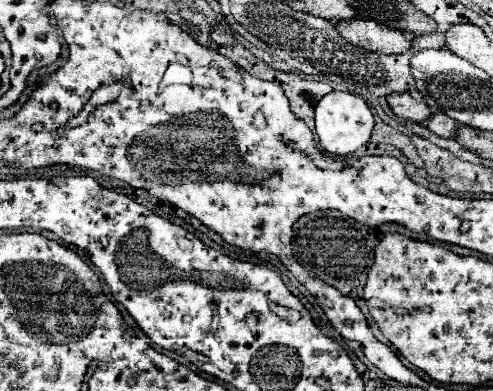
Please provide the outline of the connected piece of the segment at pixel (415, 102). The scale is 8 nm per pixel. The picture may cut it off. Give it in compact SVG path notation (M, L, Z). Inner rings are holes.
M392 93L388 97L388 105L394 111L394 115L402 119L410 119L414 123L424 123L424 119L428 119L430 115L428 105L412 93Z

